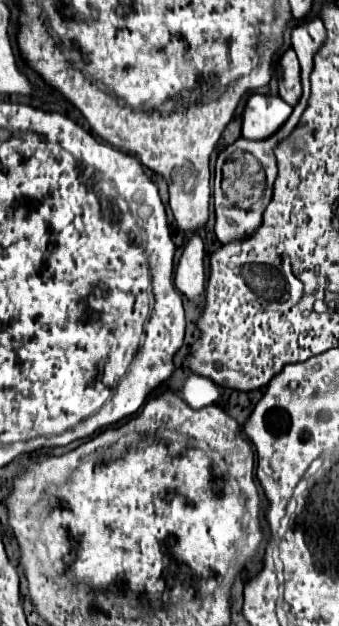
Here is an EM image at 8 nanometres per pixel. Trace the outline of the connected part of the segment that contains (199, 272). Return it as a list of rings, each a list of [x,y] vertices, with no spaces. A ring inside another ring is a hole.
[[[191,235],[185,243],[185,251],[179,259],[175,273],[175,287],[195,305],[205,299],[205,265],[203,265],[203,241],[199,235]]]

